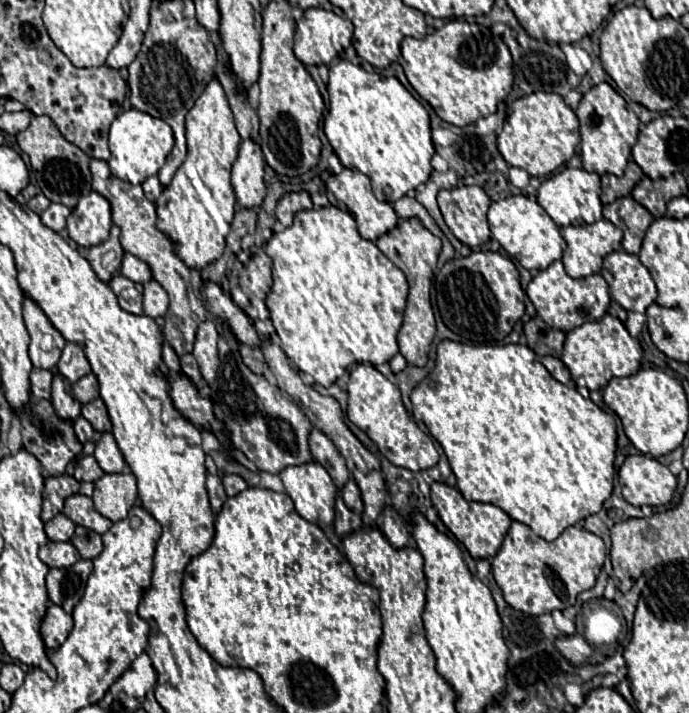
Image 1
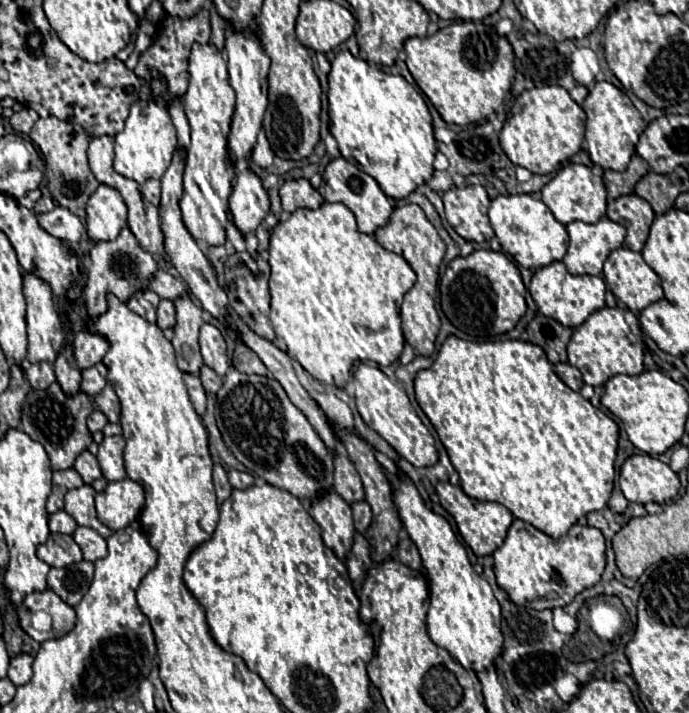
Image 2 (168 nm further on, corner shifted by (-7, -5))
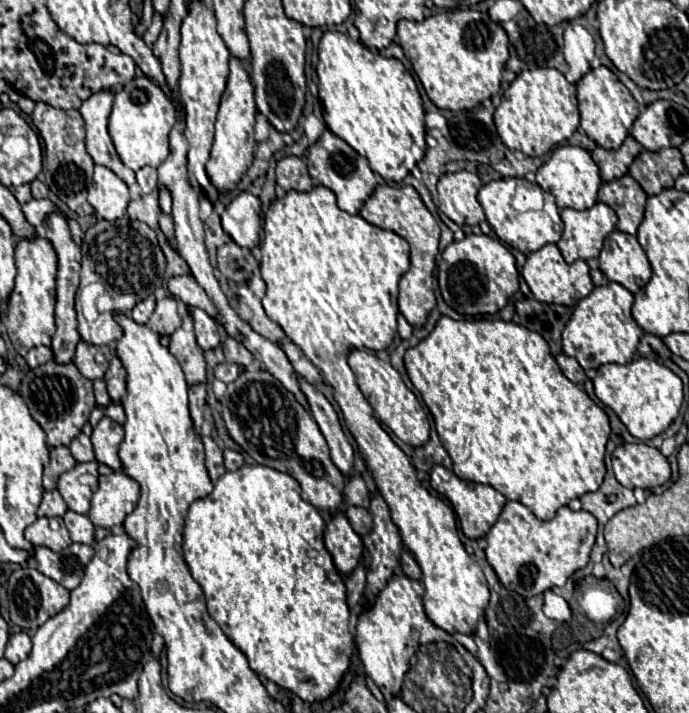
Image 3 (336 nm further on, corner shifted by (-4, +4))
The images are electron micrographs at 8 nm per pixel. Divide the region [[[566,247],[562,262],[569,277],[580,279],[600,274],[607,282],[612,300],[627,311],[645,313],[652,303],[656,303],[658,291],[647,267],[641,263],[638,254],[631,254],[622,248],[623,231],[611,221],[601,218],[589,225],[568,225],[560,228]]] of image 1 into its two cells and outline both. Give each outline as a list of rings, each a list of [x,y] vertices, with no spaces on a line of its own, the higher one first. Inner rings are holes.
[[[604,218],[589,225],[568,225],[560,232],[566,243],[562,262],[574,279],[600,274],[606,255],[622,248],[623,231]]]
[[[623,248],[609,253],[603,260],[600,275],[607,282],[612,300],[623,309],[644,314],[649,305],[656,303],[656,285],[638,254],[627,253]]]

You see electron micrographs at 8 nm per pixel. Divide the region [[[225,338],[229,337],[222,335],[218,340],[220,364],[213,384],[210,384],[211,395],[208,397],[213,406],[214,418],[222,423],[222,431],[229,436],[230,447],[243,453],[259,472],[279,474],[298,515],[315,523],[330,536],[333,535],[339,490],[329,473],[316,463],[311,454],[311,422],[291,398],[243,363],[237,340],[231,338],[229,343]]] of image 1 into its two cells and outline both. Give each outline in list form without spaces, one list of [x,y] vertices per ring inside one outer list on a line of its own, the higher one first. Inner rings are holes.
[[[222,335],[218,340],[218,354],[220,364],[213,384],[210,384],[211,395],[208,397],[213,406],[214,418],[222,423],[222,431],[229,436],[230,447],[234,447],[245,455],[259,472],[266,471],[277,475],[286,467],[314,463],[316,459],[311,454],[309,435],[312,425],[303,411],[293,403],[292,399],[282,394],[280,389],[267,381],[263,375],[256,375],[243,363],[240,357],[239,342],[234,339],[227,341],[227,335]]]
[[[307,463],[299,466],[286,467],[280,471],[279,477],[285,486],[285,492],[293,500],[295,511],[303,519],[315,523],[319,528],[330,536],[333,535],[335,506],[339,490],[333,484],[331,476],[319,463]]]

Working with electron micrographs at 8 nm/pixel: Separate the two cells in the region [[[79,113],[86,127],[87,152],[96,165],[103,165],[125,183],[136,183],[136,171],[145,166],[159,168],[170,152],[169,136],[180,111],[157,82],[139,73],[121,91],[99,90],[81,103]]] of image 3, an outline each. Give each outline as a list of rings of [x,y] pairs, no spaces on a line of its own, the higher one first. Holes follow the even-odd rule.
[[[142,73],[116,92],[109,114],[108,132],[123,165],[133,172],[145,166],[159,168],[169,155],[169,136],[179,115],[172,98],[157,82]]]
[[[99,90],[85,99],[78,111],[84,119],[85,144],[94,164],[108,167],[127,186],[132,186],[136,183],[136,172],[123,165],[108,132],[109,114],[115,94],[112,90]]]

